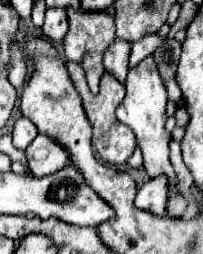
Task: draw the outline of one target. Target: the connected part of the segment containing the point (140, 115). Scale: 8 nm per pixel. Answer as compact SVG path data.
M148 55L144 61L140 61L134 69L128 71L124 87L126 87L126 97L124 97L124 101L120 103L120 107L116 111L118 121L126 123L136 133L136 139L138 139L138 145L140 145L142 157L144 157L144 169L148 171L148 175L156 177L156 175L166 173L170 177L168 211L170 211L170 217L180 217L184 213L186 199L180 193L174 191L176 177L174 177L174 169L172 169L170 159L168 159L168 133L164 129L164 123L166 123L166 117L164 117L166 87L164 87L164 81L158 75L158 69L156 69L156 63L154 63L152 55Z

